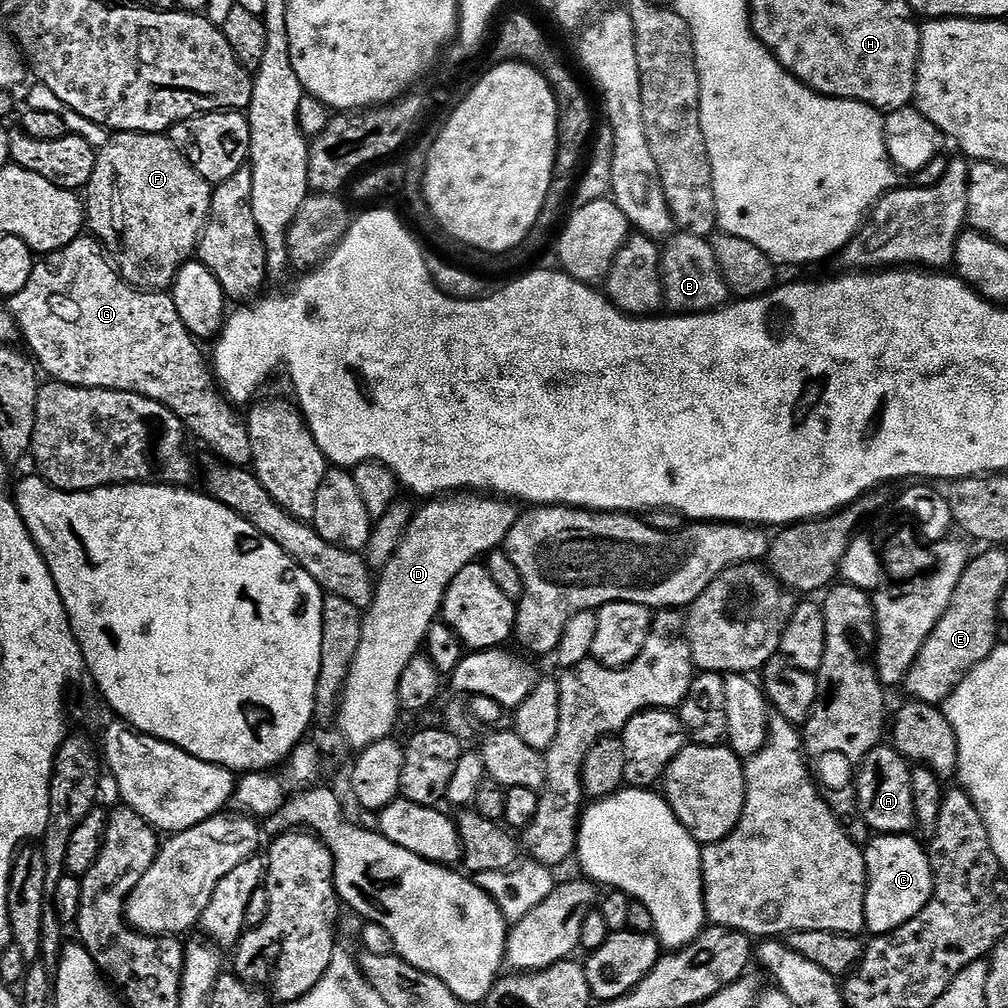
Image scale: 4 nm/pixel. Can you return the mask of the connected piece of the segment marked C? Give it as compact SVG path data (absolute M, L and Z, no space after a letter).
M876 834L869 839L863 849L866 870L868 871L868 889L866 890L866 914L864 922L867 931L873 937L885 936L910 922L932 901L932 892L936 889L936 873L932 866L929 849L924 848L912 834Z

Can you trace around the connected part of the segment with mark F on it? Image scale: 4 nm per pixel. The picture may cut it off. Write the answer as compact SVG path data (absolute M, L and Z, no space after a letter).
M117 132L109 139L105 148L99 149L96 158L94 174L90 178L86 189L86 228L91 235L95 236L104 245L104 251L110 257L116 271L130 287L146 293L167 293L184 264L197 255L200 238L203 236L204 228L208 224L208 217L212 214L213 191L213 185L207 184L202 178L202 174L198 174L198 170L194 170L194 166L190 166L190 162L186 162L184 155L173 146L167 135L151 132Z

